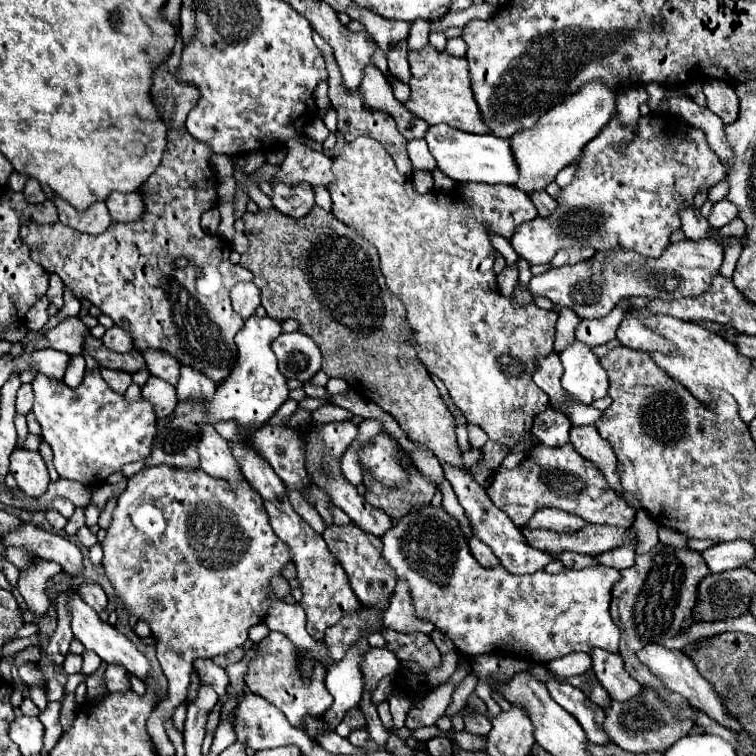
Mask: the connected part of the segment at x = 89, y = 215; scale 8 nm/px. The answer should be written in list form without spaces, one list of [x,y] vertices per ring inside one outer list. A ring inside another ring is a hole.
[[[55,194],[53,204],[57,206],[59,220],[71,228],[81,230],[81,232],[101,234],[111,224],[111,216],[109,216],[105,202],[95,202],[87,210],[77,210],[69,202],[65,202],[59,194]]]

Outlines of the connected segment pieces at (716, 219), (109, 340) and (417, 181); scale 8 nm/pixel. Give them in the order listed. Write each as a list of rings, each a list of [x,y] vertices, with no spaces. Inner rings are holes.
[[[719,200],[719,202],[713,204],[707,220],[713,228],[721,228],[721,226],[729,224],[733,218],[737,218],[737,206],[731,204],[729,200]]]
[[[113,326],[113,328],[109,328],[109,330],[105,332],[105,336],[103,336],[103,342],[105,342],[105,346],[107,346],[109,350],[121,352],[121,354],[125,354],[125,352],[131,352],[131,350],[135,348],[131,332],[127,332],[127,330],[119,328],[119,326]]]
[[[417,170],[417,172],[413,174],[413,184],[415,184],[415,190],[421,192],[421,194],[433,190],[433,176],[431,176],[431,172],[427,172],[427,170]]]

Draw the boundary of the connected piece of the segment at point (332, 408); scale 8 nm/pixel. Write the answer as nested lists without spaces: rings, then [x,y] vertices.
[[[323,404],[321,408],[317,408],[313,412],[313,420],[317,424],[329,424],[329,422],[341,422],[341,420],[349,420],[353,414],[341,406],[335,404]]]

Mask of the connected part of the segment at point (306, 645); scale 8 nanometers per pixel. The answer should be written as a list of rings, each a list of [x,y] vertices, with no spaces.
[[[273,600],[265,618],[265,624],[271,630],[283,632],[293,640],[301,650],[311,650],[322,662],[330,666],[332,661],[323,643],[314,640],[305,630],[305,612],[299,604],[285,604],[283,600]]]

